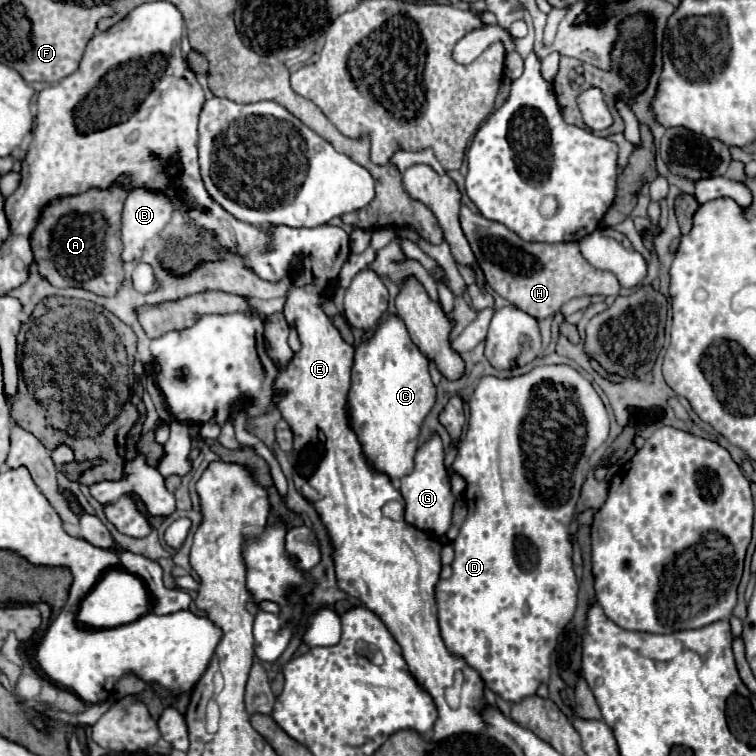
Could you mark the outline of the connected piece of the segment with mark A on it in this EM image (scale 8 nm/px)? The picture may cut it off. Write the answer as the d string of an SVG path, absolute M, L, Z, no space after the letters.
M112 187L108 191L92 189L92 191L86 191L84 195L64 197L50 203L42 211L40 223L36 225L32 233L34 259L44 279L48 279L54 287L82 287L96 295L106 295L106 297L114 295L124 281L124 269L120 259L120 211L126 197L128 197L128 191Z

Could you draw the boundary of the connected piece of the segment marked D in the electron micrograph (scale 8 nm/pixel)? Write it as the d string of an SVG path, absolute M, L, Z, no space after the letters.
M540 365L534 367L530 373L512 377L512 379L498 379L498 377L482 377L478 387L474 389L474 395L470 399L470 425L466 431L466 437L460 441L458 455L454 465L450 467L450 473L458 473L466 479L468 487L464 491L464 501L468 505L468 517L462 525L458 537L452 541L454 547L454 561L452 561L452 577L440 579L436 583L436 605L438 605L438 623L442 631L442 639L450 653L460 655L466 659L470 667L474 667L480 677L486 681L486 685L498 693L506 701L520 701L528 695L534 695L540 683L548 683L550 675L550 653L556 647L556 639L562 633L562 629L570 623L576 611L576 593L578 593L578 581L572 569L572 543L568 539L568 527L574 517L574 507L580 497L580 487L584 483L584 473L588 471L590 455L594 449L598 449L606 437L608 437L608 413L594 391L594 387L574 369L566 365Z

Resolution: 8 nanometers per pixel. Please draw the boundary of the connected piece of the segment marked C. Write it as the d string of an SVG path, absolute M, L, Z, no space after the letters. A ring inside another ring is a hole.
M386 315L374 335L356 347L348 411L352 411L352 427L364 443L364 455L380 471L388 471L390 479L400 479L412 471L420 425L434 401L436 387L430 379L428 361L408 339L404 323L396 315Z

